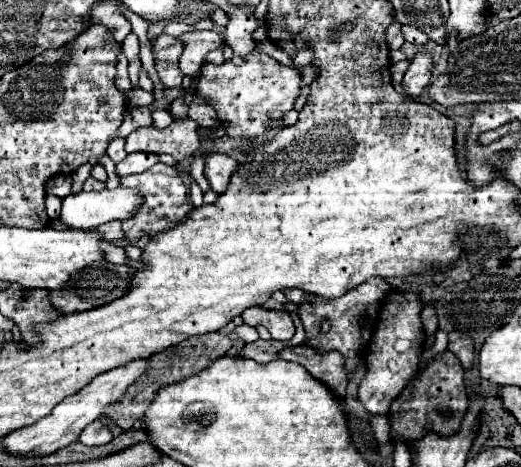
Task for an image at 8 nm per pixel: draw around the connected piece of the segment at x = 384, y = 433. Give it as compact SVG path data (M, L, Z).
M375 415L370 420L377 442L382 445L390 441L390 423L386 415Z

